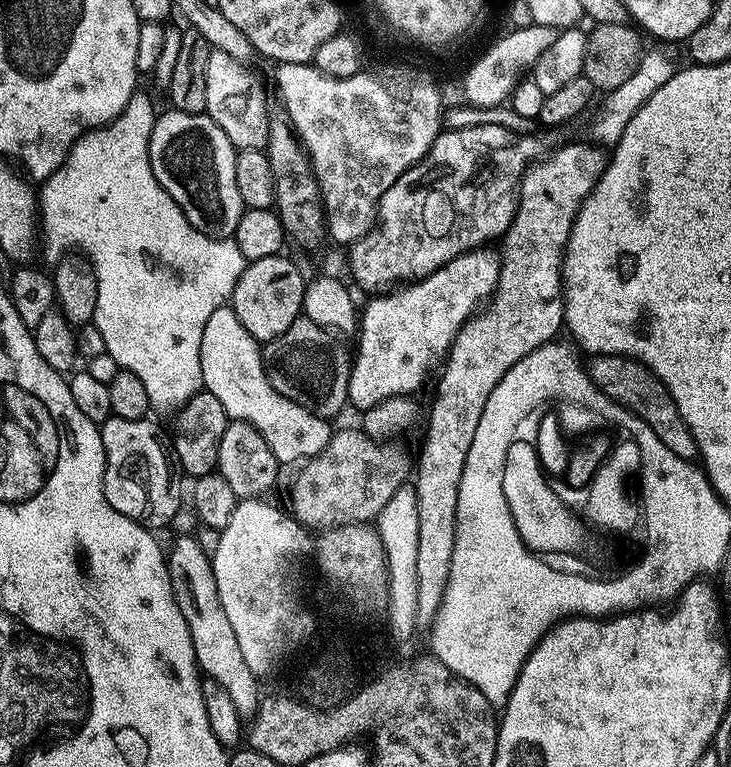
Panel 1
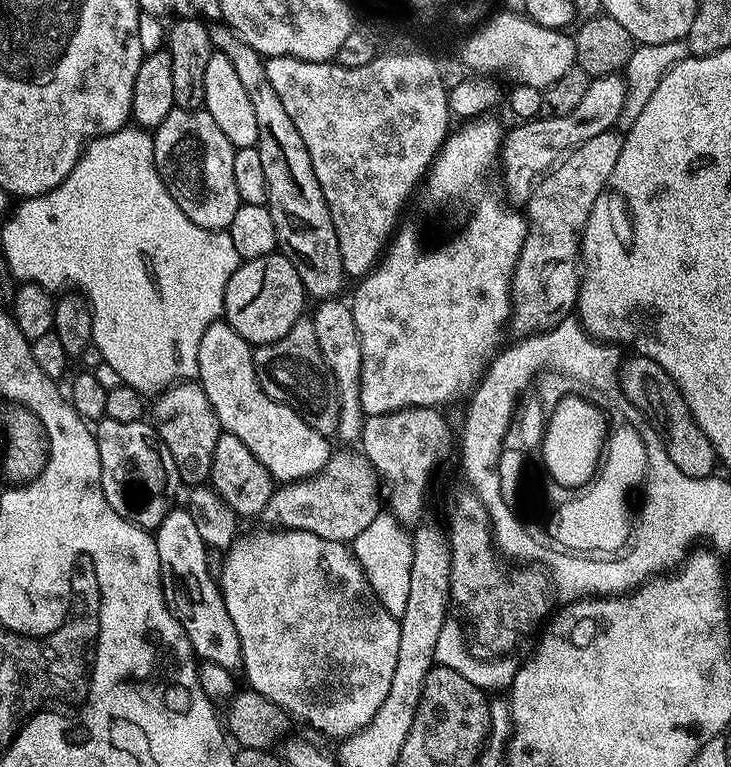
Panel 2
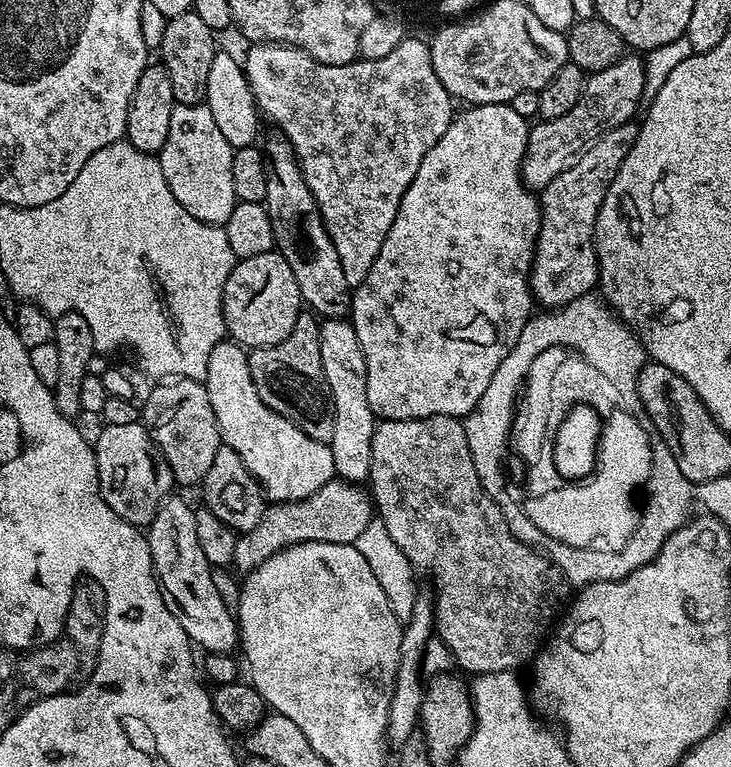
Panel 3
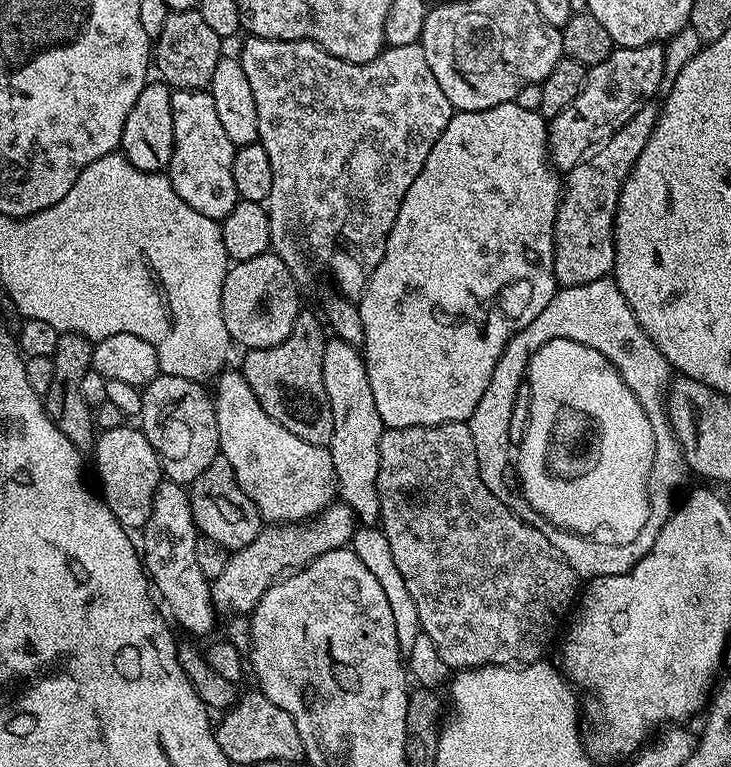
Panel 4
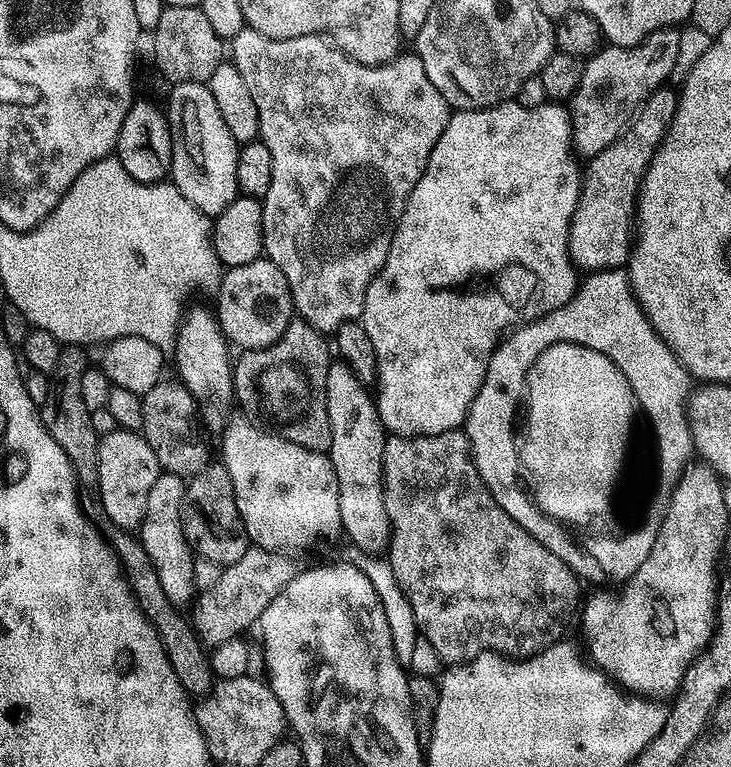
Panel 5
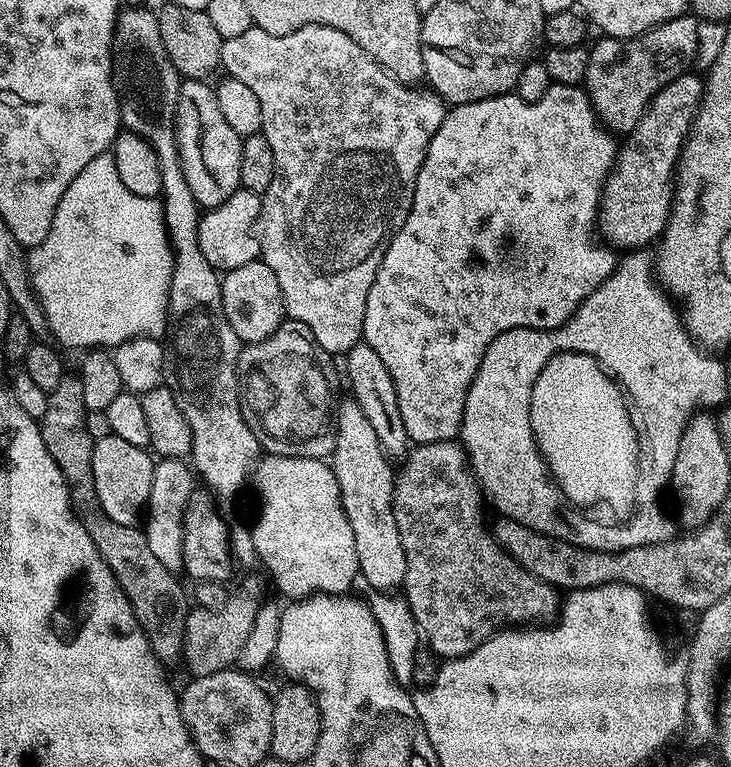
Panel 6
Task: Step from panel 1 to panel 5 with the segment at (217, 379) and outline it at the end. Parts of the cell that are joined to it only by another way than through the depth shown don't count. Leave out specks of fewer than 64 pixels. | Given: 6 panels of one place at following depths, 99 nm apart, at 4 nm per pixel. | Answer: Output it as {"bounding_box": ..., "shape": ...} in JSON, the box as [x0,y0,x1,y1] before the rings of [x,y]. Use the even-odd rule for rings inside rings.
{"bounding_box":[222,419,339,554],"shape":[[[233,419],[225,429],[222,463],[234,482],[236,505],[249,541],[267,552],[292,554],[295,548],[308,548],[323,536],[339,533],[338,474],[334,474],[331,455],[306,450],[244,420]]]}

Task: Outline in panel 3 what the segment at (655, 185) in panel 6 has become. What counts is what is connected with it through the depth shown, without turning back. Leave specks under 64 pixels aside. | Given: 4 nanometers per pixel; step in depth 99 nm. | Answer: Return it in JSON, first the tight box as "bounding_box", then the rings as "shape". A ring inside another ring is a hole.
{"bounding_box":[530,123,638,310],"shape":[[[635,123],[619,124],[611,128],[603,136],[597,136],[575,160],[569,164],[566,171],[558,174],[558,178],[548,182],[539,193],[540,202],[540,233],[536,239],[536,256],[532,259],[532,274],[530,283],[532,295],[537,305],[551,310],[561,308],[577,300],[579,296],[587,296],[599,285],[600,259],[596,256],[596,219],[600,213],[602,202],[606,198],[608,184],[616,177],[620,163],[626,158],[629,148],[636,140],[638,131]]]}

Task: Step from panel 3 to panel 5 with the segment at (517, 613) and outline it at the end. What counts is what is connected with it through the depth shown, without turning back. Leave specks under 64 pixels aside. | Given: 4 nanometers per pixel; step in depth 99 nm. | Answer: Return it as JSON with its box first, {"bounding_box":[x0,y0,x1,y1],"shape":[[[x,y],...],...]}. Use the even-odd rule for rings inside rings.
{"bounding_box":[384,431,582,665],"shape":[[[467,431],[443,432],[433,436],[389,435],[384,441],[384,505],[392,523],[392,542],[386,556],[388,565],[392,568],[402,594],[406,594],[406,602],[410,602],[412,619],[419,635],[429,640],[445,665],[465,664],[467,660],[473,660],[483,652],[498,652],[502,656],[513,658],[536,656],[542,650],[565,639],[564,631],[568,628],[568,619],[571,618],[572,611],[575,608],[577,611],[582,604],[579,584],[581,581],[577,573],[564,565],[559,554],[549,545],[535,540],[526,530],[522,530],[522,526],[518,526],[518,522],[514,522],[514,518],[510,518],[510,514],[506,514],[506,510],[498,506],[494,494],[486,486],[482,474],[472,461],[472,447],[468,441]]]}

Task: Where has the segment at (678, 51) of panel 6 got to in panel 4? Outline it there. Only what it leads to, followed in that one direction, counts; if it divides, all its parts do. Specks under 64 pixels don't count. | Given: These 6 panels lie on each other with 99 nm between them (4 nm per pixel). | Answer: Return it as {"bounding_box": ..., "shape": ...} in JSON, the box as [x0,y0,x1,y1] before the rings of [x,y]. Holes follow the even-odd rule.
{"bounding_box":[548,43,663,174],"shape":[[[663,43],[647,44],[641,48],[613,47],[606,59],[591,65],[578,98],[574,98],[574,102],[548,124],[548,155],[553,169],[567,174],[588,159],[593,149],[603,146],[630,122],[630,118],[634,118],[638,110],[658,96],[663,77]]]}

